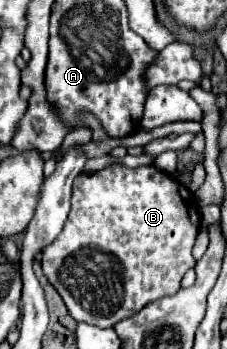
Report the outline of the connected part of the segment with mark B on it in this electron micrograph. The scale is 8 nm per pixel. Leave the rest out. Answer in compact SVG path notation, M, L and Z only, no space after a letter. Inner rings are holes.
M116 164L116 166L110 166L110 168L104 168L104 170L98 170L94 174L80 174L76 180L74 180L74 188L72 188L72 210L70 210L70 216L64 224L64 230L58 234L58 238L46 246L42 250L42 270L48 278L48 282L56 288L56 292L62 296L70 316L76 320L76 322L86 322L86 324L92 324L92 326L98 326L98 328L112 328L116 322L124 320L124 318L130 318L132 314L140 312L146 304L158 300L158 298L164 298L164 296L172 296L180 290L180 280L182 276L194 268L196 260L192 255L192 249L194 246L194 240L196 240L196 234L198 234L198 228L200 228L200 212L198 212L198 202L194 198L194 194L180 182L172 180L170 174L158 170L156 166L138 166L138 168L128 168L128 166L122 166L122 164Z

